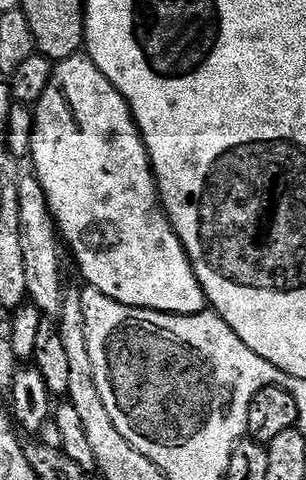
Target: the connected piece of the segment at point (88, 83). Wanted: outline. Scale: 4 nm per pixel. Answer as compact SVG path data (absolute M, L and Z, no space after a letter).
M77 55L55 62L50 87L46 87L42 99L36 102L34 116L36 133L30 154L30 161L36 164L34 175L46 191L48 206L56 217L63 240L70 246L71 254L73 251L76 255L87 284L135 309L153 309L183 317L205 312L204 288L164 211L152 159L136 118L123 95L102 75L91 57Z

